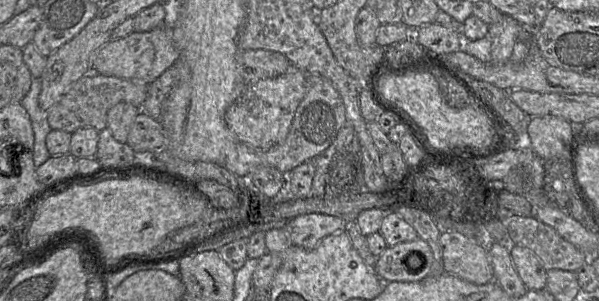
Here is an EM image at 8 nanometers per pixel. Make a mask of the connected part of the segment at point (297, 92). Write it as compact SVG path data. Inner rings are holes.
M292 65L283 75L245 86L241 96L226 111L226 123L239 142L258 148L272 147L287 137L295 111L307 91L307 73Z

